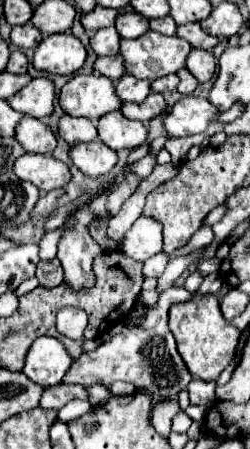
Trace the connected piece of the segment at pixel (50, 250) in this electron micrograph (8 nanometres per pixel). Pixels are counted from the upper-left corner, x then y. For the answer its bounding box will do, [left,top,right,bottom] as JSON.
[39,217,77,261]

